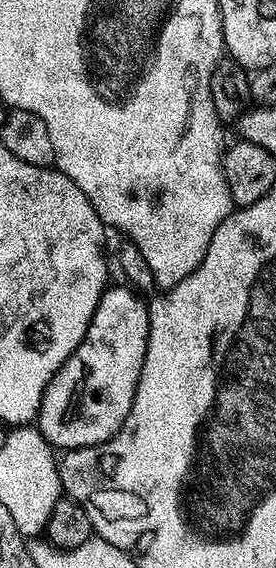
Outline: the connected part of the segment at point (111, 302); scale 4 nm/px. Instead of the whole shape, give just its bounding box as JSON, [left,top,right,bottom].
[37,285,151,449]

